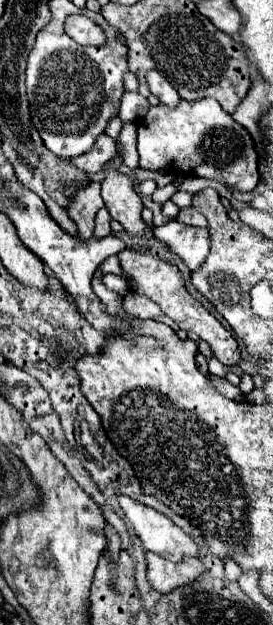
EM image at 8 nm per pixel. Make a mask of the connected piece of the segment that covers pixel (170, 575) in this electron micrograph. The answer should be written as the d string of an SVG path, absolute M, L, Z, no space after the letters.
M145 552L145 560L147 560L147 580L161 594L169 592L171 588L183 586L203 574L203 564L197 558L171 562L153 552Z

